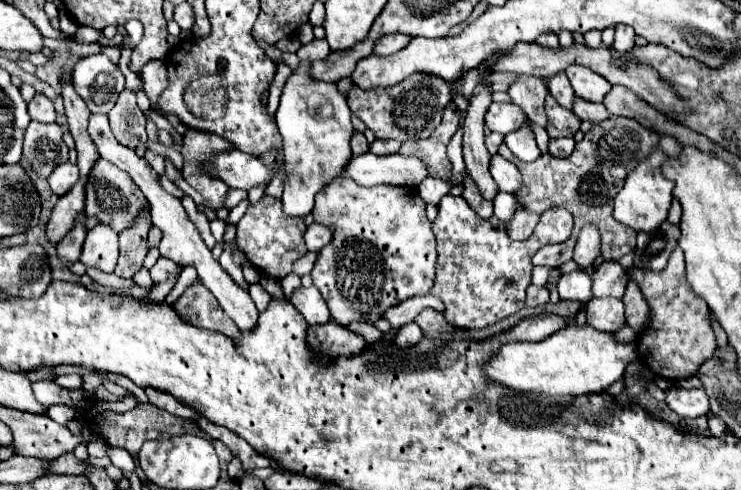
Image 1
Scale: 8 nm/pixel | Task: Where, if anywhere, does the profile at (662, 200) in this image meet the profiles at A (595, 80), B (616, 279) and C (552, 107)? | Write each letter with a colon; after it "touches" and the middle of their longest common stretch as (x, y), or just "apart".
A: apart
B: apart
C: apart

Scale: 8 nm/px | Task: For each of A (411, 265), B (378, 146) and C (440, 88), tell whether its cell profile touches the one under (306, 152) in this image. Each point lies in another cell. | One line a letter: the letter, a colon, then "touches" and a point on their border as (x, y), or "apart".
A: touches (318, 192)
B: apart
C: touches (349, 106)

